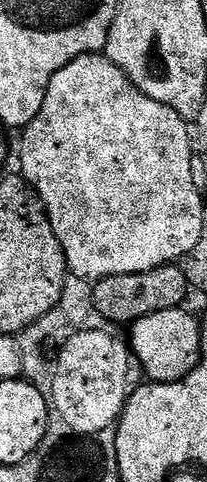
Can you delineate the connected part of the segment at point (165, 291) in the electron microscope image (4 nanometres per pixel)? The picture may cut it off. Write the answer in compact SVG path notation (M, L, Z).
M168 264L153 268L149 272L98 279L93 286L92 298L95 309L109 324L130 324L150 314L180 309L187 298L187 290L189 291L189 283L186 274L178 265Z

